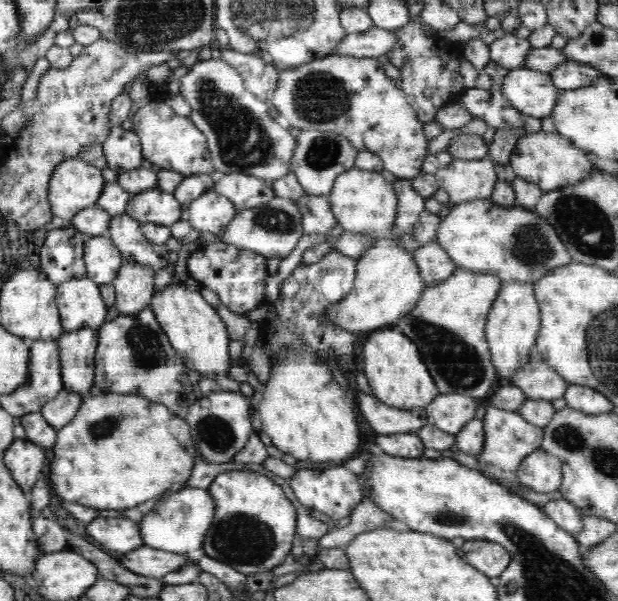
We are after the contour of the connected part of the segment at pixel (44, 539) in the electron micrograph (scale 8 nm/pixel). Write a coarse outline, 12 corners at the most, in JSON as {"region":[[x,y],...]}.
{"region":[[33,517],[44,553],[69,546],[68,530],[55,519]]}

